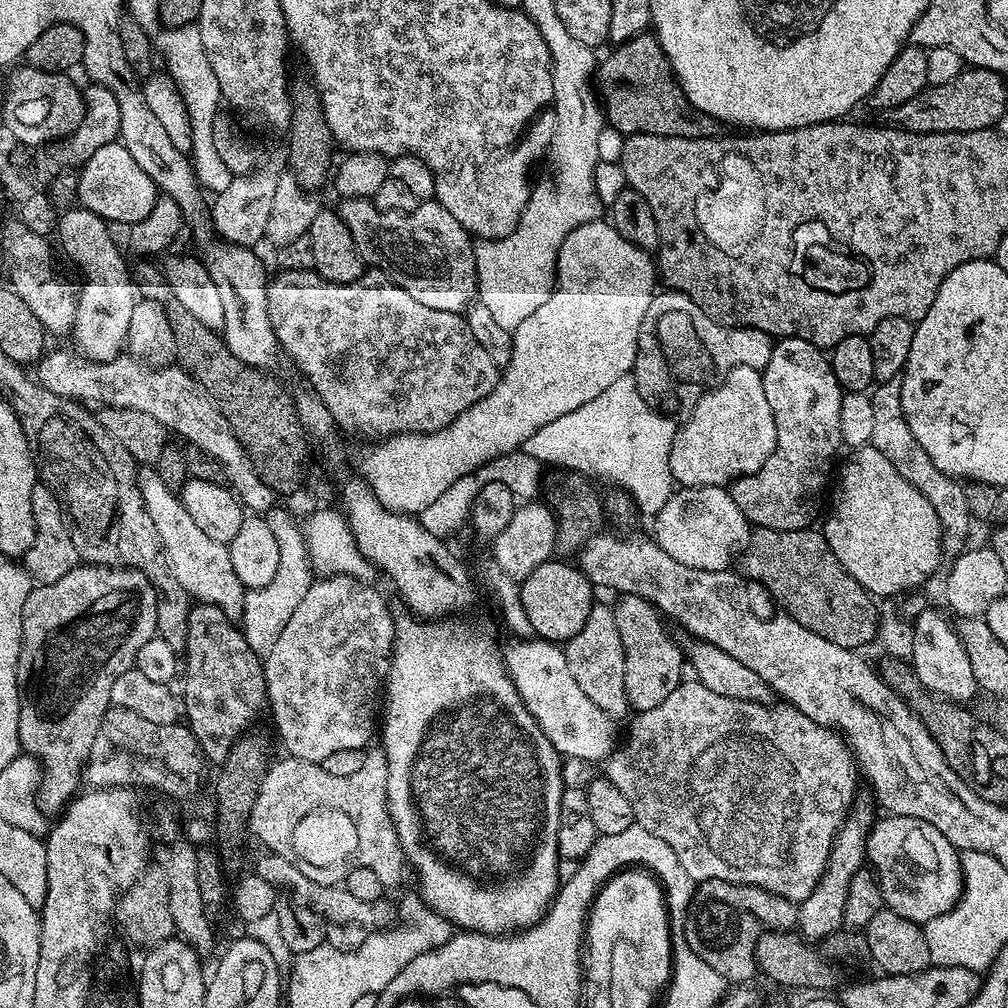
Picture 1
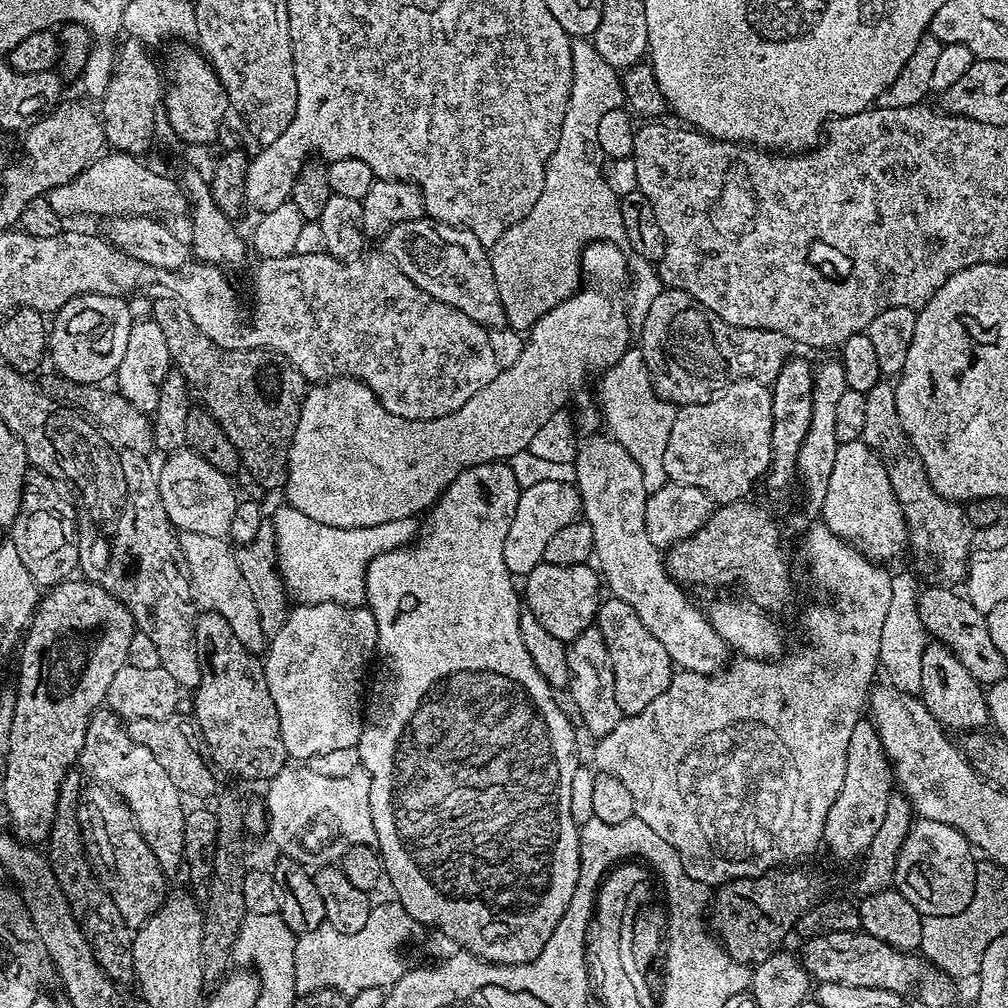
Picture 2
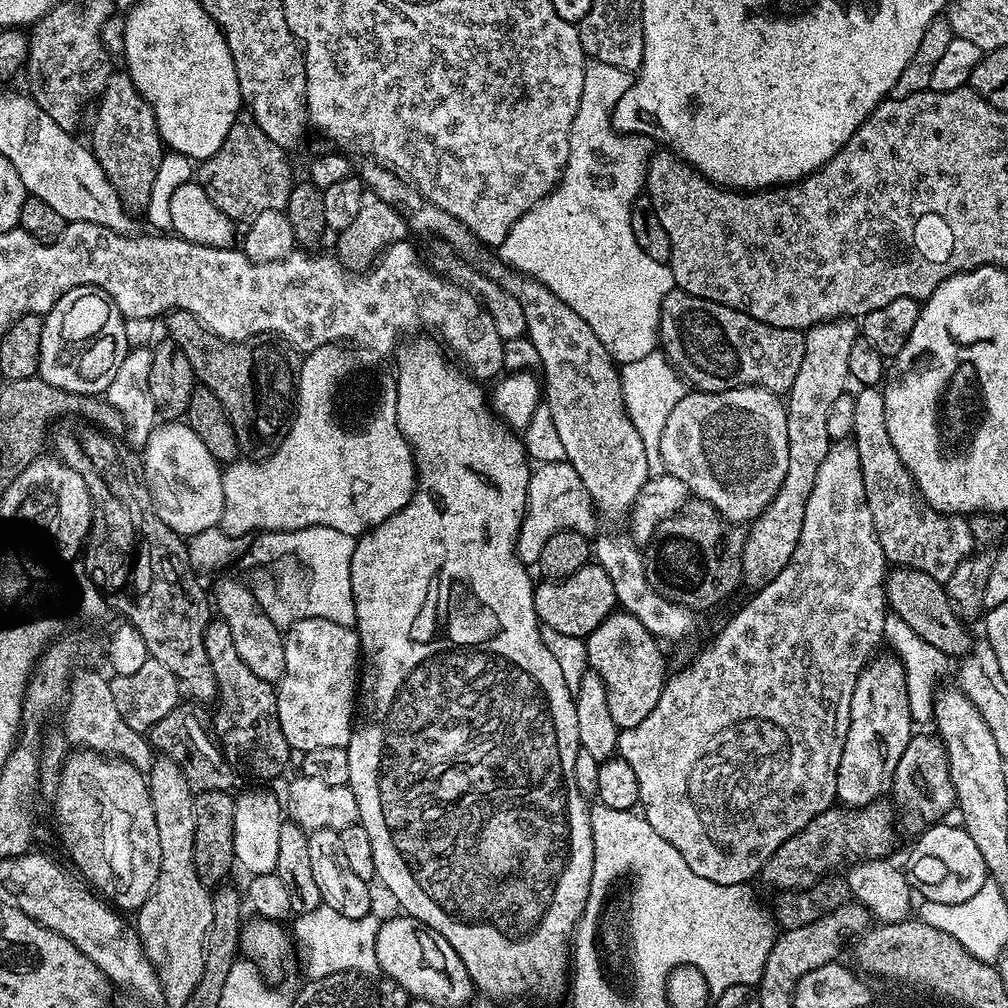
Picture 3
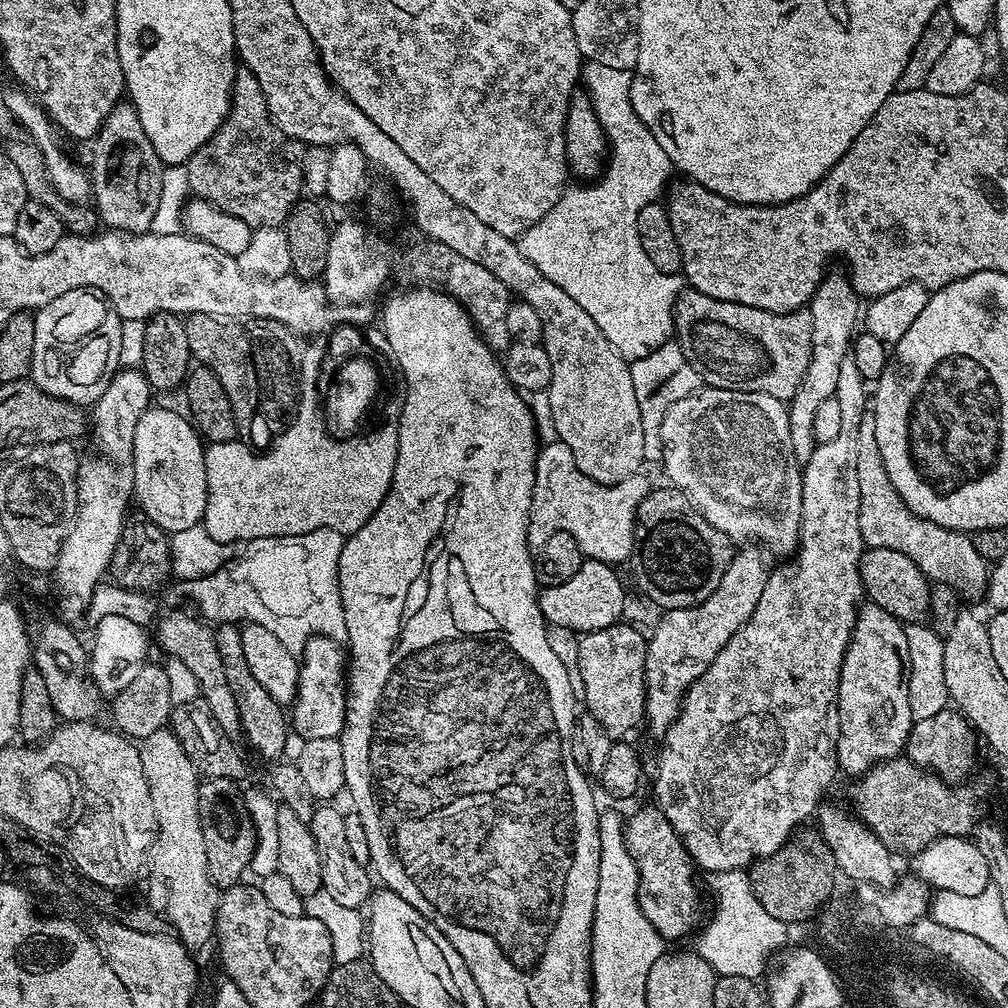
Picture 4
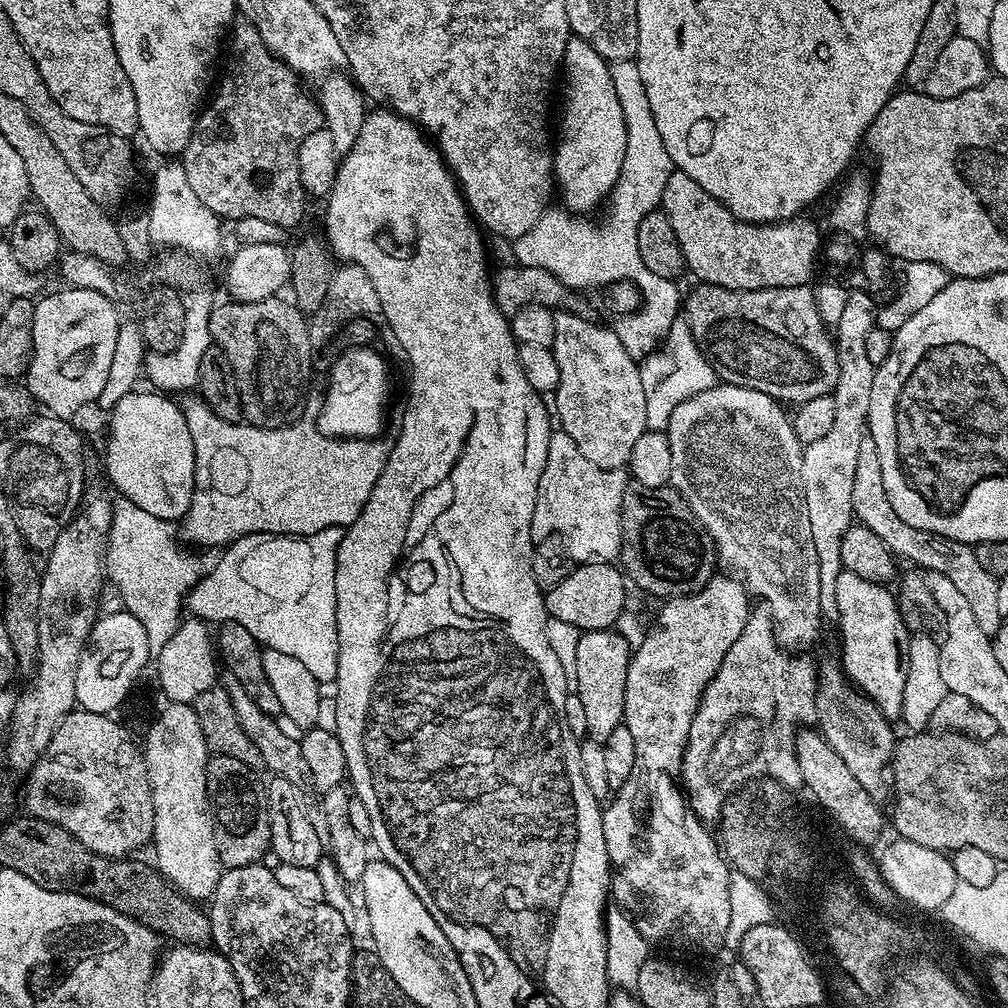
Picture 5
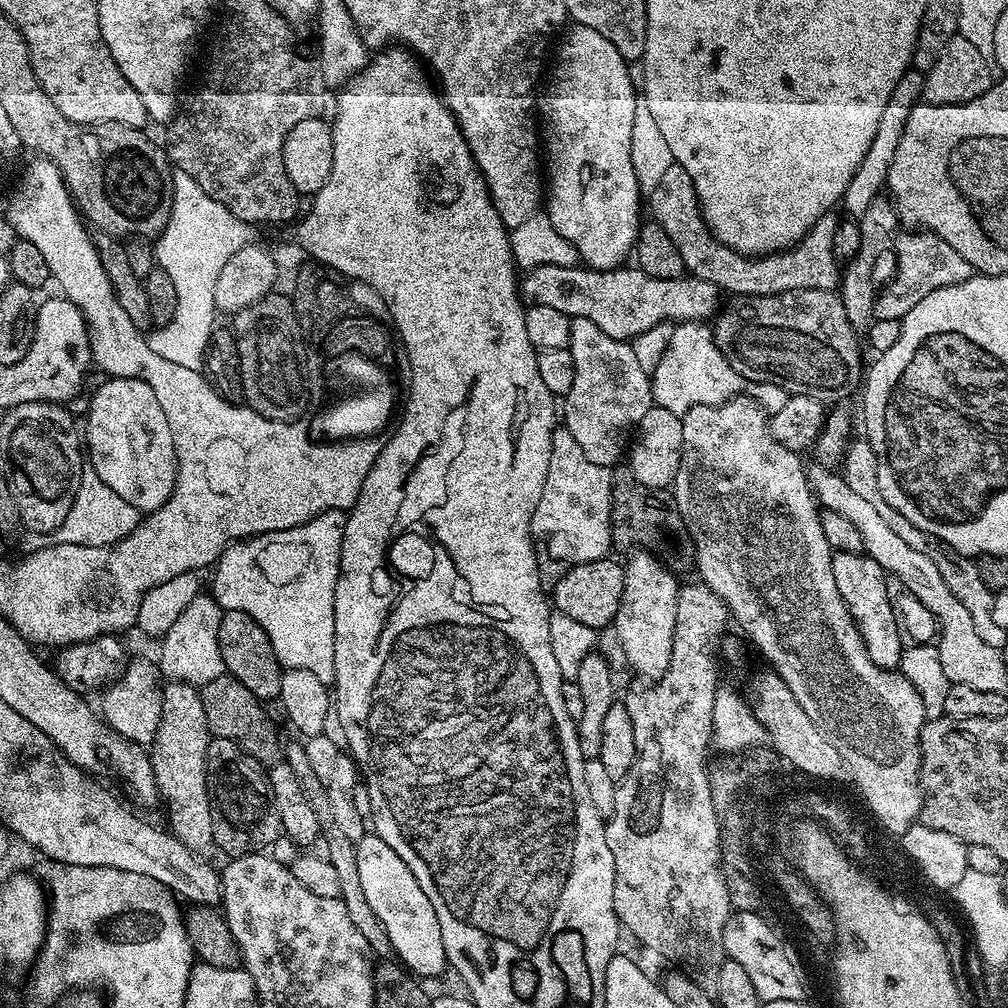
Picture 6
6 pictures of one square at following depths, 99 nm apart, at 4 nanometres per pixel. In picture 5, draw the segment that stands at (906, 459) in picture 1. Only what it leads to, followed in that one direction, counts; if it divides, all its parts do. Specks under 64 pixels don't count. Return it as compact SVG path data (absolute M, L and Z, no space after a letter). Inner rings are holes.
M867 434L862 438L862 442L858 442L858 464L854 469L852 510L855 519L859 523L864 524L870 530L874 530L874 534L878 534L878 538L882 538L882 542L886 542L886 546L892 551L893 556L897 558L905 556L906 559L913 560L916 563L913 565L919 566L921 569L946 574L946 578L950 578L950 582L954 582L954 587L966 598L966 602L970 605L970 610L974 614L980 629L987 636L995 636L996 631L1000 629L1000 621L1002 619L998 610L999 579L986 574L986 570L982 570L982 565L978 563L976 550L973 545L963 544L933 532L923 532L914 526L906 526L906 522L902 522L902 518L898 518L898 514L894 514L894 506L890 506L890 502L886 498L886 490L882 486L882 462L878 462L878 446L874 446L874 438Z

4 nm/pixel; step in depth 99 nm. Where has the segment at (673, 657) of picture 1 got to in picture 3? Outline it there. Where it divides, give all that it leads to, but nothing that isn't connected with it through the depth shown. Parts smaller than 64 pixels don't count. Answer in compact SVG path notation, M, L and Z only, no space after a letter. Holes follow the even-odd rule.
M614 610L587 636L588 666L602 678L606 686L606 703L610 705L610 714L616 727L623 730L638 726L662 698L666 683L664 672L664 652L661 641L634 618L634 614L623 610Z

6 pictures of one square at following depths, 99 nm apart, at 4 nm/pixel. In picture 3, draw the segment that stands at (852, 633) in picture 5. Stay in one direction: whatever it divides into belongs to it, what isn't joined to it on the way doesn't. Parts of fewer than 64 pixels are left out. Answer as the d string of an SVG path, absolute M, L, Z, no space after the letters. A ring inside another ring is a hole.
M877 654L858 674L858 682L854 686L854 694L850 698L850 726L846 730L846 742L842 750L842 762L838 766L836 779L836 800L844 808L864 808L867 804L875 804L881 799L883 792L892 787L892 779L898 770L898 762L902 759L902 750L910 742L914 734L910 702L906 698L906 674L895 655Z

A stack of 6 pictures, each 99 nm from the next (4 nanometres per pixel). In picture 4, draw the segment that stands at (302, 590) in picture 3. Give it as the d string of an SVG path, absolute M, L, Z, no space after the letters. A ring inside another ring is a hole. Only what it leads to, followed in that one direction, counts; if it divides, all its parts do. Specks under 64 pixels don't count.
M319 528L301 536L271 536L247 541L235 559L214 570L206 577L177 583L176 592L192 600L191 607L205 621L213 625L247 622L266 626L286 650L300 654L313 638L325 636L337 642L347 641L346 618L338 586L338 558L342 554L345 537L332 528Z

